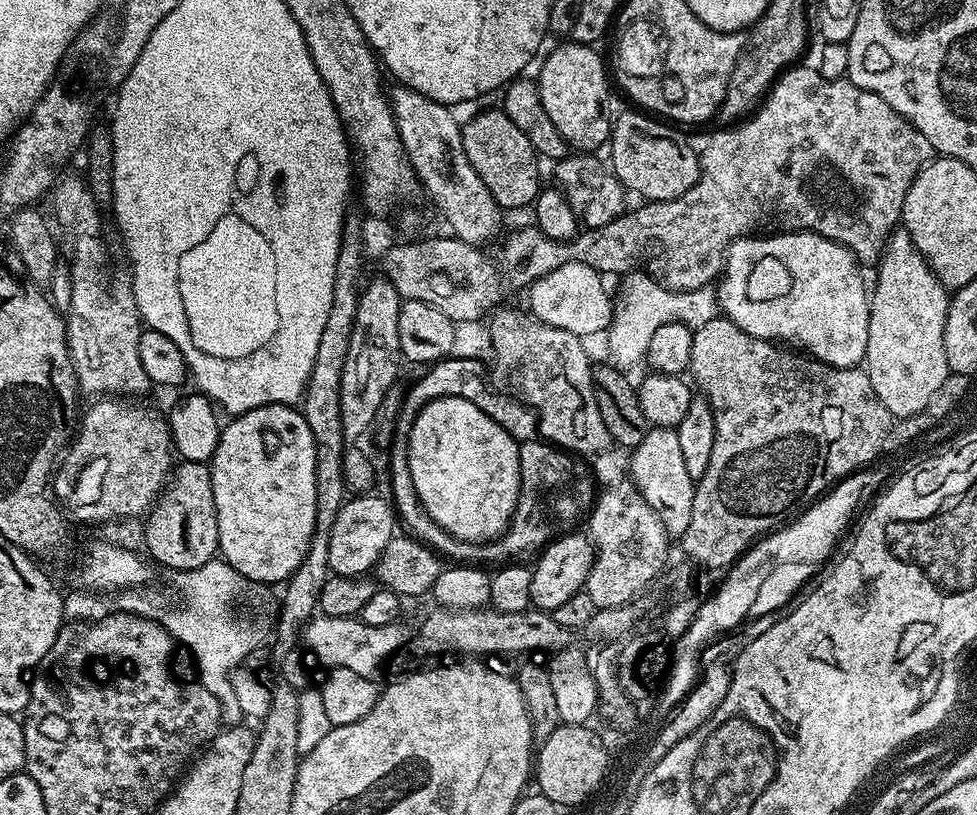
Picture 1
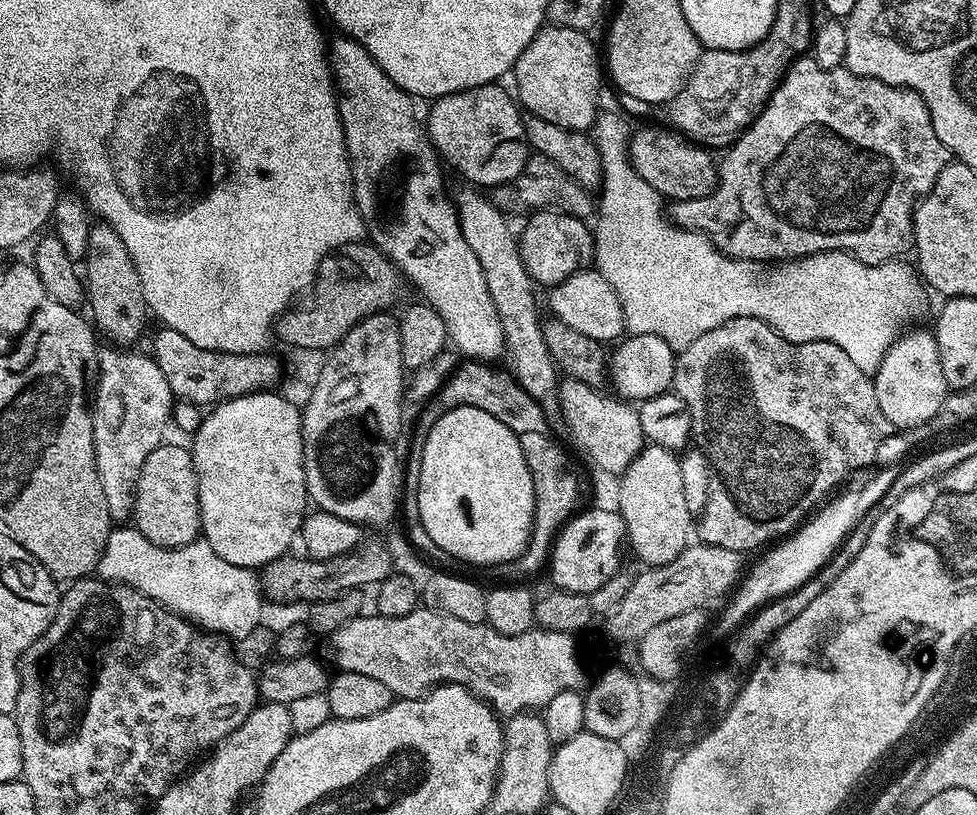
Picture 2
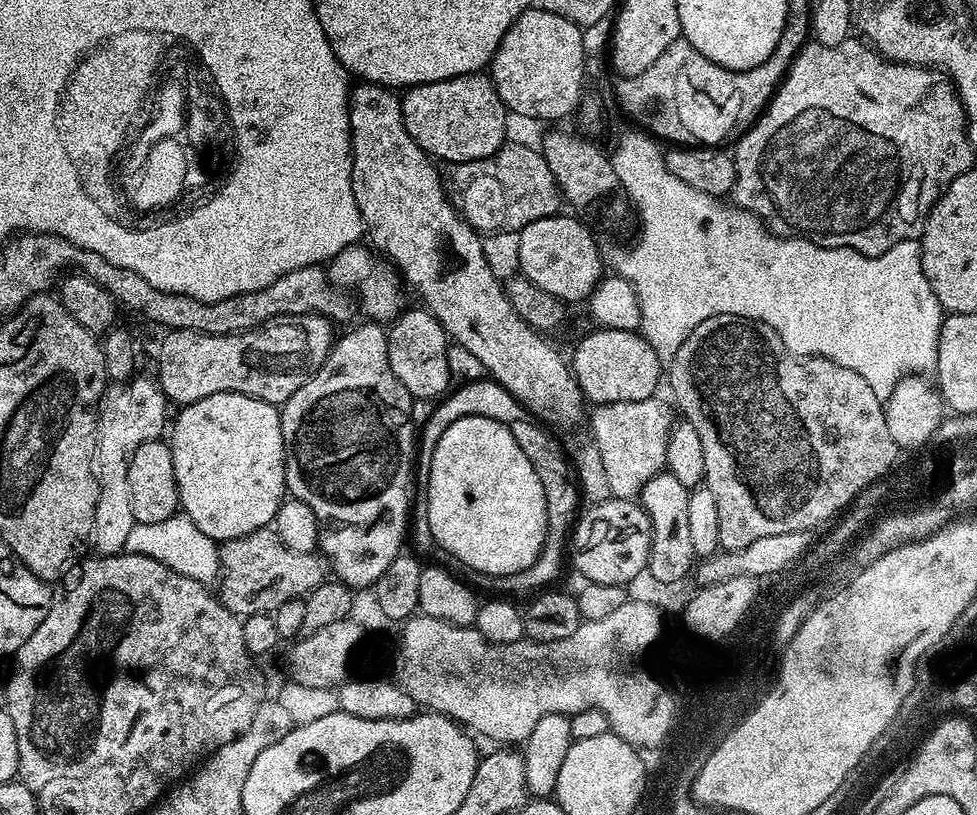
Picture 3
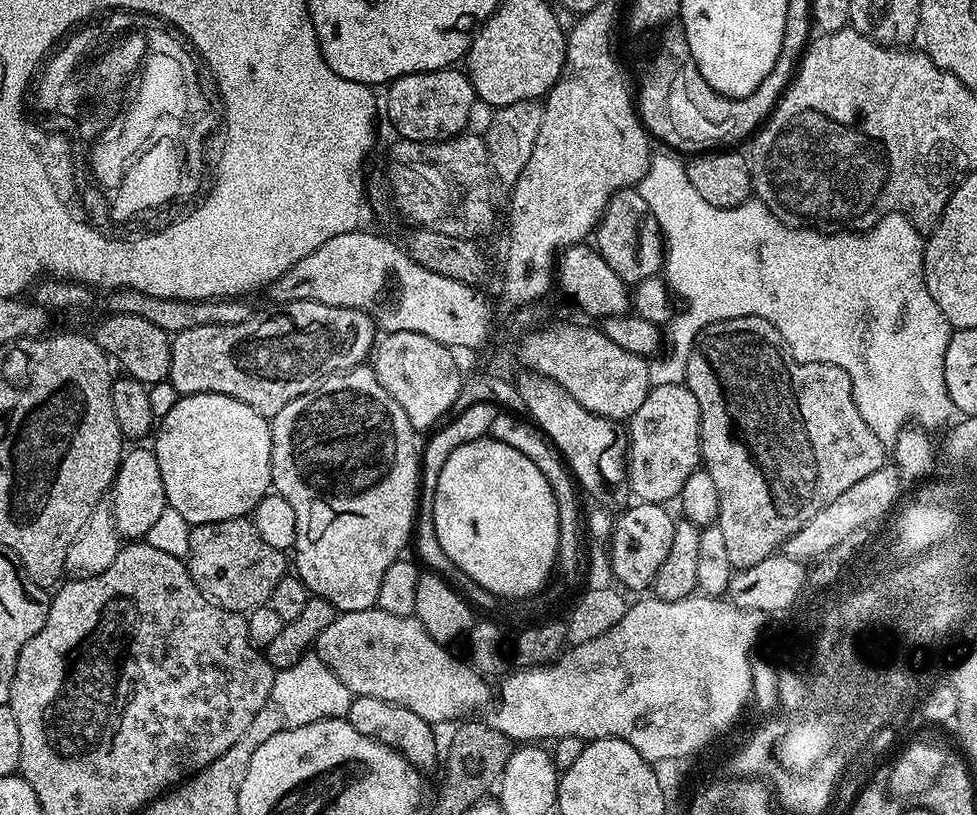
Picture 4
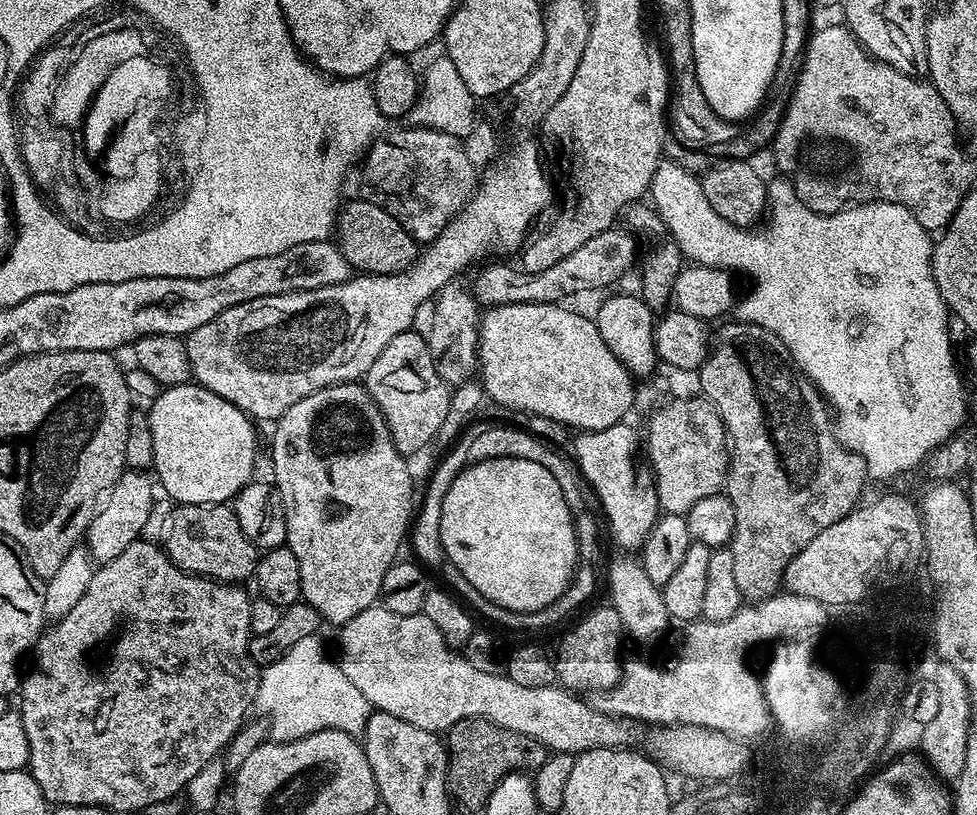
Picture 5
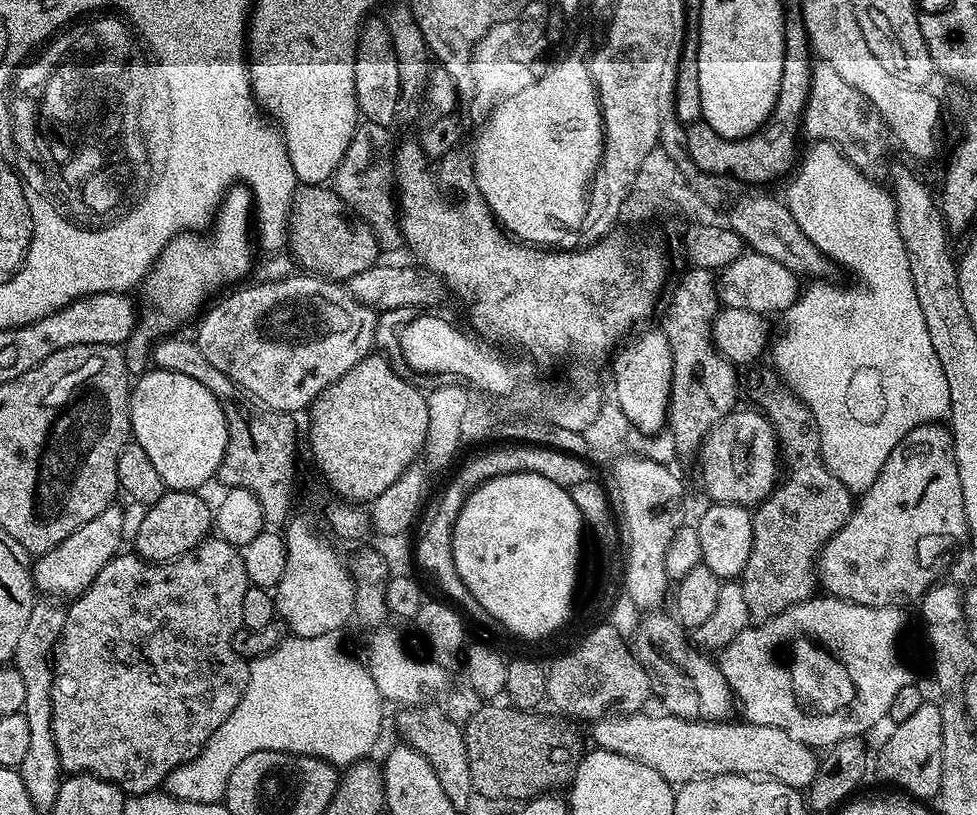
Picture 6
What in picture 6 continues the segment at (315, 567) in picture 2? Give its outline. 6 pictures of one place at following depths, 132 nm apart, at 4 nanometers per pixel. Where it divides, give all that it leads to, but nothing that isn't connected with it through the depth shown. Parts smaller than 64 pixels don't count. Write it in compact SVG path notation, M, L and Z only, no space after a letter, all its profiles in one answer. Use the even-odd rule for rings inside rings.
M168 490L162 498L158 498L158 502L150 505L146 518L142 518L142 530L138 530L134 541L139 559L149 562L177 560L180 556L193 552L201 542L209 539L214 528L214 508L200 495L199 491Z

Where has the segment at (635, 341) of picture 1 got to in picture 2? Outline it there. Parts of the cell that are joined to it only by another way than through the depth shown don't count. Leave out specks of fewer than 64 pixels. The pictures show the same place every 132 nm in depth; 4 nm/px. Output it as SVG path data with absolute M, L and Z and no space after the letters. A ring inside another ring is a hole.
M601 111L597 115L594 139L604 175L598 189L598 215L595 217L596 224L594 223L594 268L595 271L602 274L602 278L606 278L606 282L610 282L610 286L614 286L614 294L618 294L618 302L622 302L624 327L631 335L654 334L658 338L662 338L662 342L666 342L673 350L679 350L685 348L690 342L694 342L694 338L706 334L706 330L714 330L714 326L722 326L722 322L749 316L766 322L779 336L795 344L814 342L815 340L834 342L834 346L842 346L842 350L846 350L846 354L850 354L850 359L854 361L854 366L858 366L858 370L875 374L880 369L880 363L886 350L895 342L896 337L901 335L902 329L905 327L905 325L903 326L904 320L918 315L923 310L925 285L922 283L917 269L911 263L909 263L910 265L903 264L905 261L900 258L887 260L884 264L863 264L862 261L855 260L849 252L816 252L813 256L789 258L783 262L765 266L758 260L736 260L732 256L727 256L723 250L717 248L708 237L700 232L691 232L689 228L680 228L677 224L672 223L666 215L665 197L661 196L658 190L654 190L654 186L650 186L650 182L646 182L646 178L642 178L638 174L638 170L634 170L634 166L628 160L630 128L627 128L614 113Z

